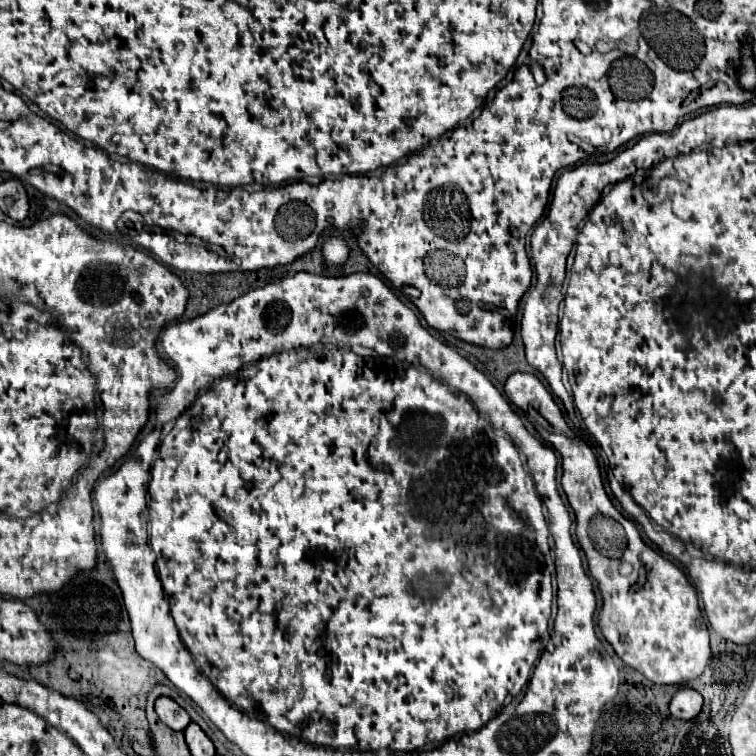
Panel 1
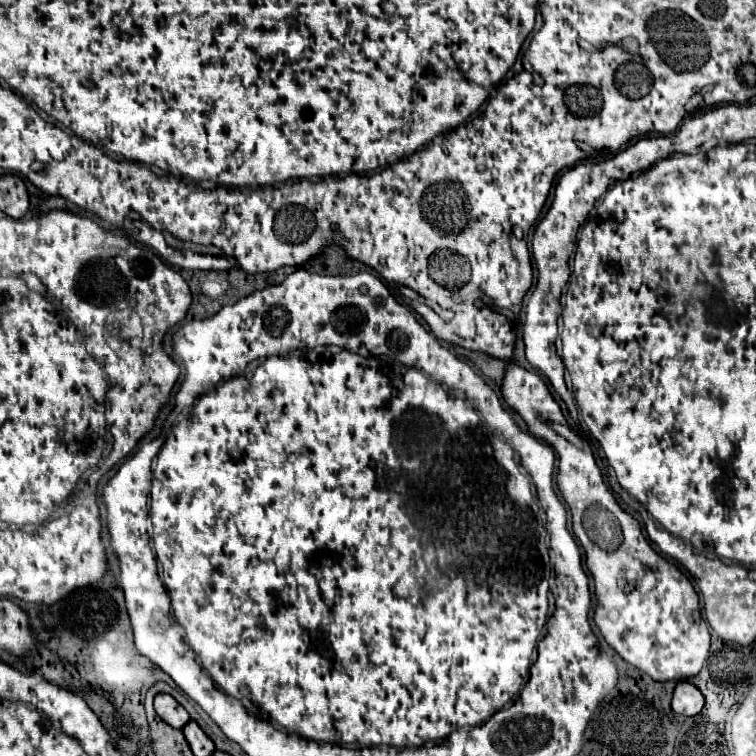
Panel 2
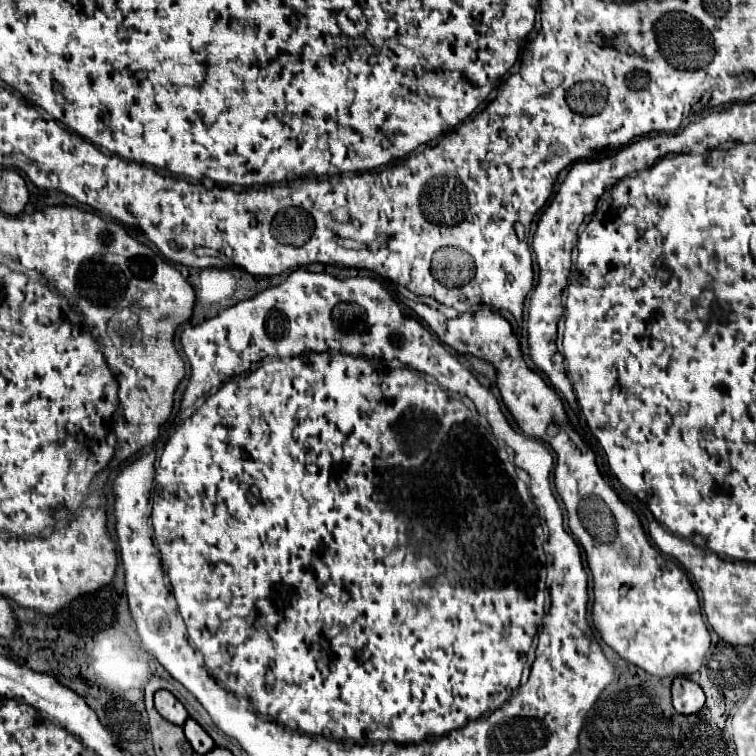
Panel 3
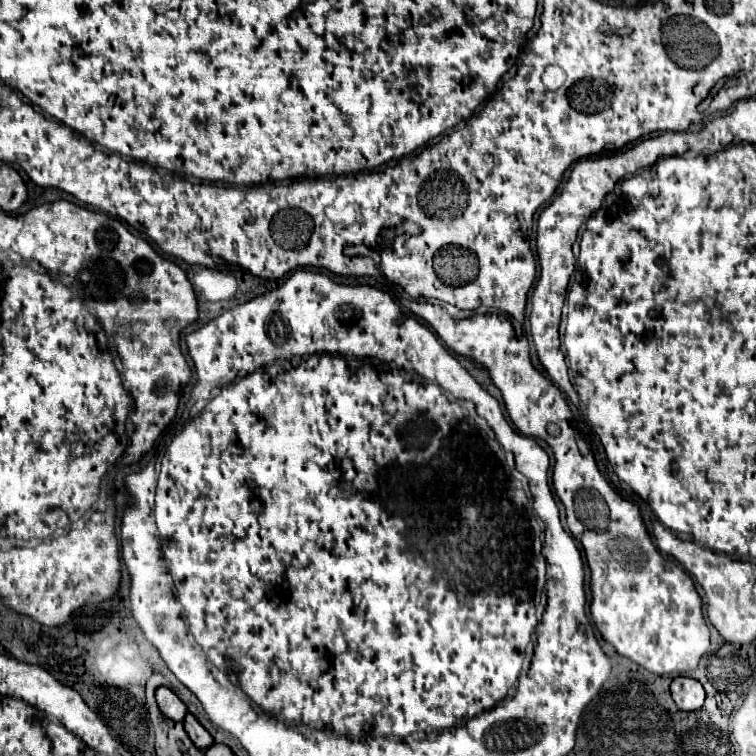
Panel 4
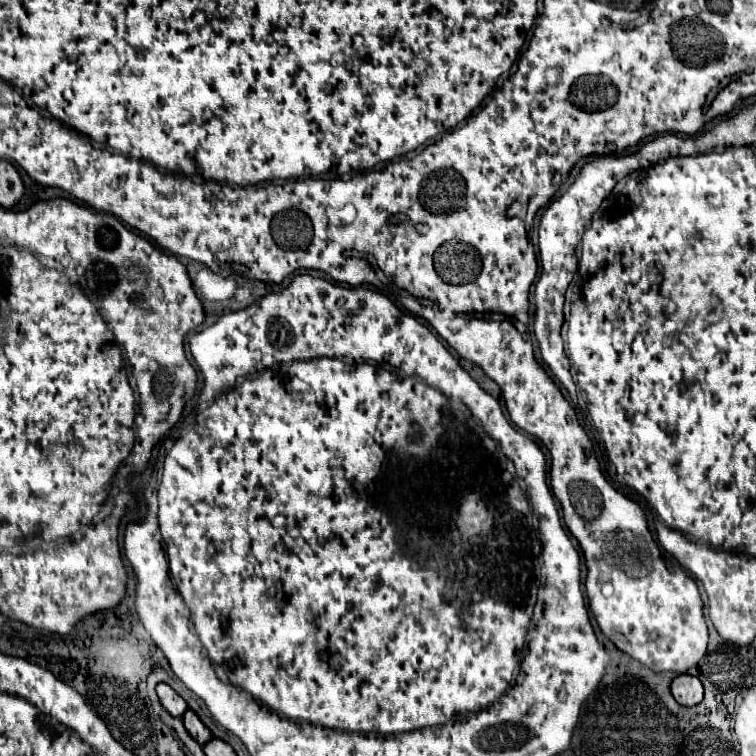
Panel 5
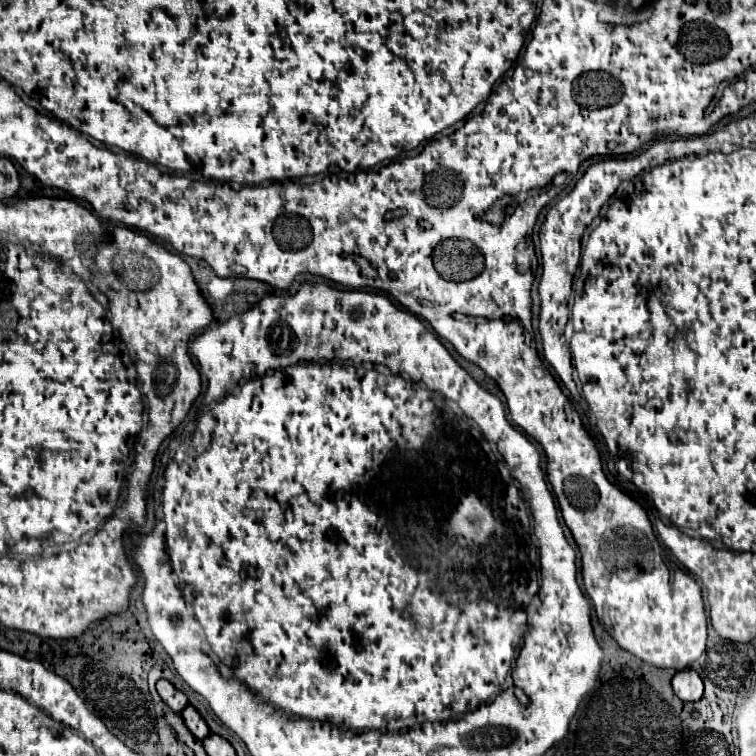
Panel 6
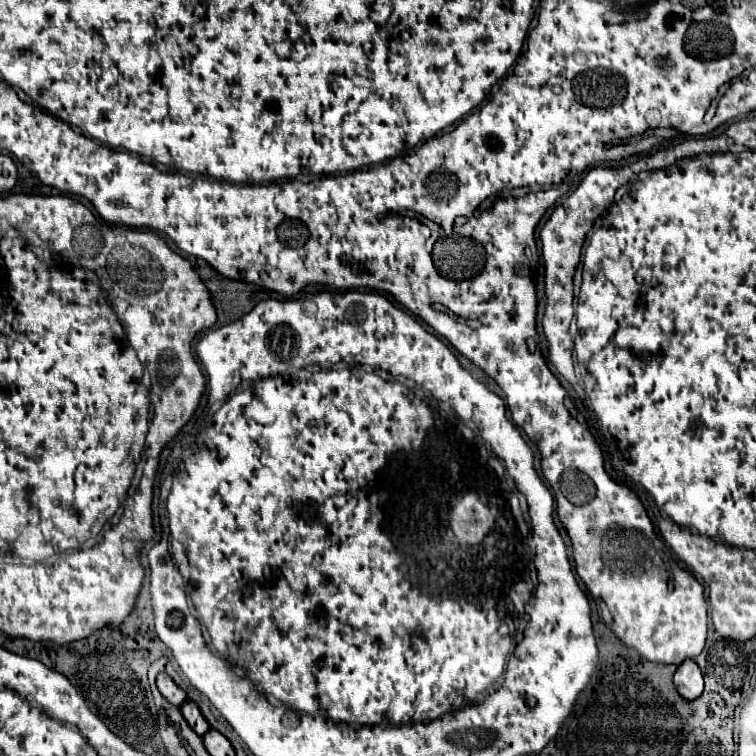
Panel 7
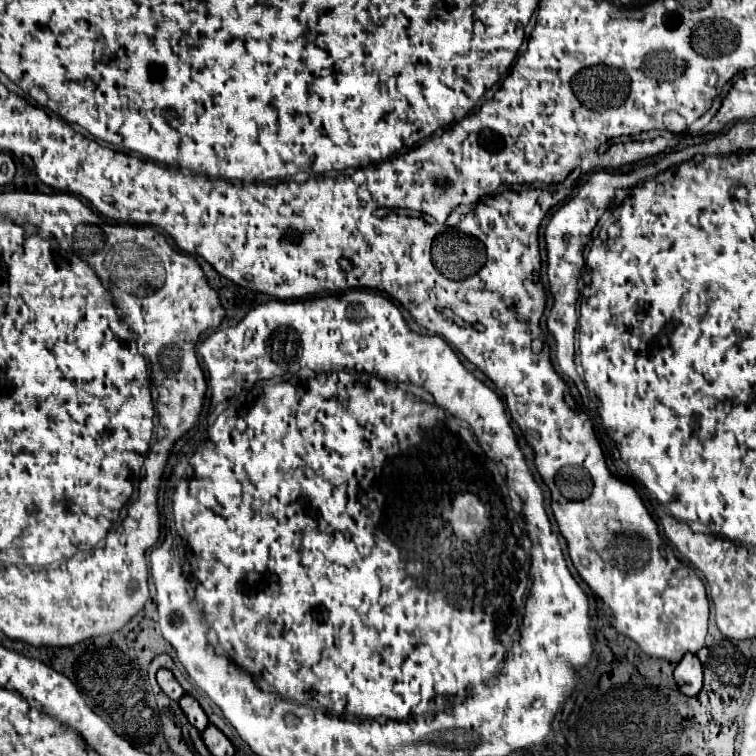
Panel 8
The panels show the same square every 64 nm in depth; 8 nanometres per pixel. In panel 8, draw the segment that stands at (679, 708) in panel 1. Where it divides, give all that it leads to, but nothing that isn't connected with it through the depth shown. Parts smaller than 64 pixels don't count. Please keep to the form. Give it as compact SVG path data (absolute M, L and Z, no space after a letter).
M688 652L688 656L684 656L684 660L678 662L674 670L674 678L680 686L680 692L688 696L696 696L702 688L702 664L698 656Z

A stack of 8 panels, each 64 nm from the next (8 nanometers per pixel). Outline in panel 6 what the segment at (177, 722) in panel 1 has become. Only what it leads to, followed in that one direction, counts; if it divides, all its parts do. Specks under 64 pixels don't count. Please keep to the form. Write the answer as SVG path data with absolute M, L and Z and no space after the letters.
M158 680L158 682L156 682L156 690L158 690L160 698L162 698L174 712L182 712L182 710L186 708L186 704L188 704L186 696L184 696L180 690L176 690L168 680Z

